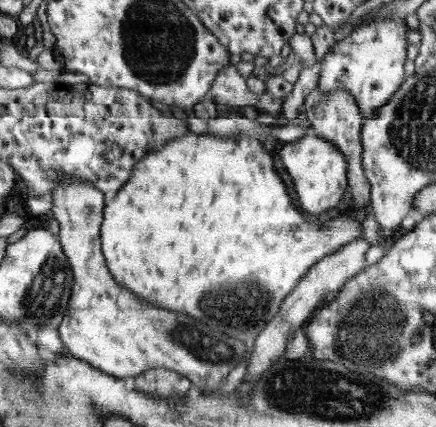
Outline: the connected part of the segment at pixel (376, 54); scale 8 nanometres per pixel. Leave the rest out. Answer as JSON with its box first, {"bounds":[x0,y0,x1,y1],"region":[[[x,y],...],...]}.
{"bounds":[317,19,405,119],"region":[[[389,19],[389,21],[375,21],[357,25],[351,35],[337,41],[323,57],[321,77],[317,87],[321,91],[333,91],[337,87],[347,89],[355,95],[359,105],[359,113],[363,119],[375,115],[375,109],[387,105],[395,91],[403,85],[403,63],[405,63],[405,27],[403,19]]]}

